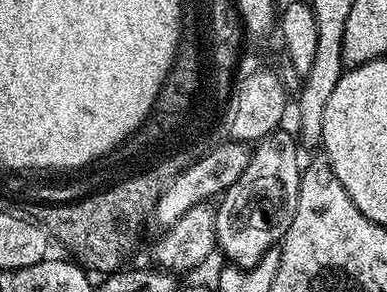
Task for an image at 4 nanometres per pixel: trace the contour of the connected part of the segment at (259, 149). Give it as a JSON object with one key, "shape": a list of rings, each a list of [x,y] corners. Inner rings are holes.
{"shape":[[[286,129],[273,131],[253,144],[250,160],[240,177],[217,204],[215,237],[217,250],[227,255],[233,266],[254,267],[268,249],[278,247],[296,217],[296,201],[304,167],[298,164],[300,143]]]}

